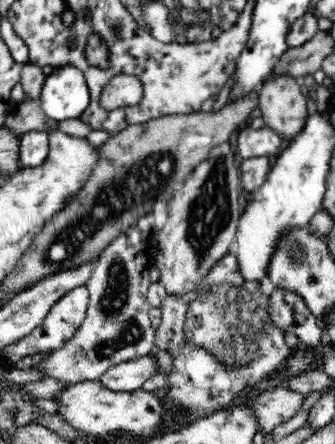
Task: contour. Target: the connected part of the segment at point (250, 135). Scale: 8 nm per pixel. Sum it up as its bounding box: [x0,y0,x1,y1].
[237,124,281,160]

